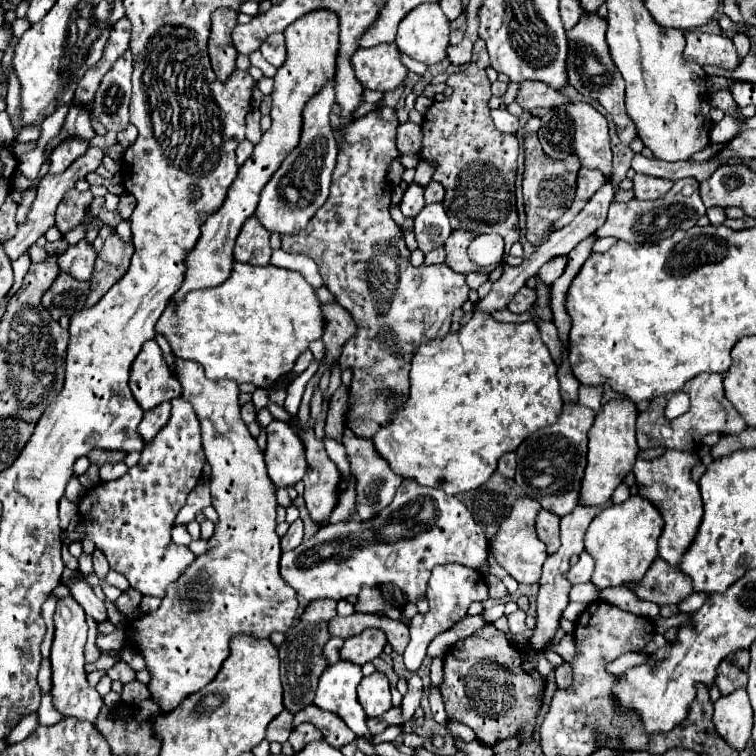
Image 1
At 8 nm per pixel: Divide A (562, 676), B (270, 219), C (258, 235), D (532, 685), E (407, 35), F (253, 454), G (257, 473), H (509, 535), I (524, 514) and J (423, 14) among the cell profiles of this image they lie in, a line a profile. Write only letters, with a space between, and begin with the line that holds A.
A
B
C
D
E J
F G
H I

